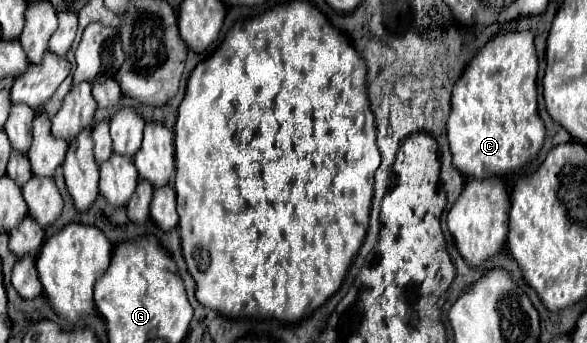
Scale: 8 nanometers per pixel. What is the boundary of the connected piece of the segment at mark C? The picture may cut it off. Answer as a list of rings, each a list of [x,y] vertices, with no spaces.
[[[529,30],[499,34],[473,56],[453,88],[447,136],[453,152],[453,166],[473,178],[503,176],[537,158],[545,140],[545,124],[537,112],[537,54]]]

